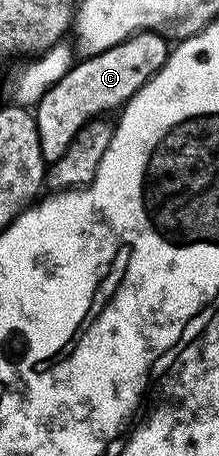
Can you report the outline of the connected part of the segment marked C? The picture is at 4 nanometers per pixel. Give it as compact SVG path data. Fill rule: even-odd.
M145 31L134 33L122 43L101 53L96 53L93 57L77 60L68 73L62 75L62 79L58 79L58 83L50 86L42 95L42 99L37 101L34 106L38 123L38 143L42 143L42 155L45 162L51 163L62 159L62 151L66 151L66 147L70 147L74 135L78 135L78 131L82 131L82 127L86 127L86 123L90 123L96 117L111 114L111 109L119 110L127 105L128 100L166 63L169 52L170 45L165 38L161 37L159 33Z

